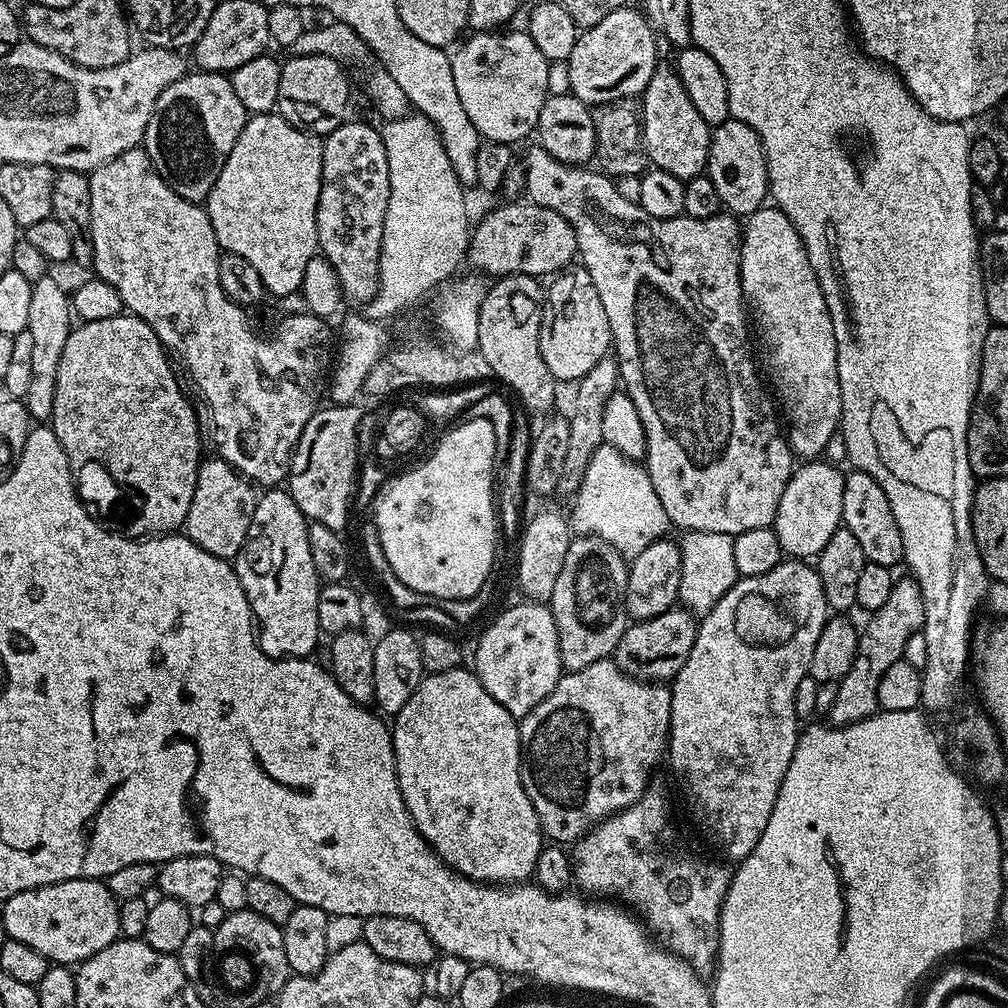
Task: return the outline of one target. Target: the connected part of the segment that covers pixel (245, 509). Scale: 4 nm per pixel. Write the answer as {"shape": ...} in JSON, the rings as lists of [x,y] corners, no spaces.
{"shape":[[[219,458],[211,459],[205,459],[196,471],[194,502],[190,502],[190,514],[186,514],[183,531],[195,544],[202,546],[206,554],[232,562],[242,550],[246,534],[250,534],[258,492],[227,462]]]}

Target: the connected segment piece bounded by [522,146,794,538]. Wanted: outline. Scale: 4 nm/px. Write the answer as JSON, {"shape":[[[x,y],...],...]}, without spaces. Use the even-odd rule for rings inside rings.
{"shape":[[[533,146],[522,159],[524,168],[524,176],[526,178],[525,193],[527,199],[538,206],[546,206],[550,210],[554,210],[558,214],[562,214],[562,218],[566,218],[566,222],[570,222],[570,226],[576,232],[576,250],[578,260],[582,267],[590,274],[590,282],[594,282],[594,286],[598,289],[598,298],[602,298],[602,307],[606,310],[606,319],[610,322],[610,330],[612,331],[612,348],[614,349],[614,357],[619,368],[619,379],[626,385],[628,397],[634,402],[634,406],[638,406],[638,418],[642,422],[642,430],[646,430],[646,471],[650,482],[654,486],[654,494],[658,494],[658,502],[662,502],[662,510],[666,510],[666,518],[669,525],[680,527],[684,532],[713,532],[714,534],[726,534],[730,537],[736,537],[746,530],[758,530],[759,528],[770,528],[775,525],[776,515],[778,514],[778,502],[782,502],[782,490],[786,490],[786,482],[791,478],[794,471],[794,453],[788,445],[788,437],[782,431],[781,421],[778,419],[777,409],[774,407],[774,400],[771,395],[760,385],[760,376],[756,373],[756,364],[752,361],[752,352],[748,349],[748,336],[750,340],[750,320],[746,315],[746,305],[744,303],[744,295],[742,294],[742,282],[740,281],[740,237],[742,235],[741,225],[738,223],[737,217],[731,214],[721,214],[719,216],[711,216],[710,218],[690,218],[686,215],[675,216],[674,218],[654,218],[650,214],[646,214],[646,210],[642,210],[639,204],[634,202],[626,202],[616,189],[613,177],[604,175],[599,170],[593,170],[588,166],[577,166],[574,164],[564,164],[558,158],[554,158],[545,148]]]}

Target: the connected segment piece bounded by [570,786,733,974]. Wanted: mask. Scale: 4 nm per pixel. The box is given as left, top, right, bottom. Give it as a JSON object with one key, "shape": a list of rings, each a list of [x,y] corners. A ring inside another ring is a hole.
{"shape":[[[649,787],[642,798],[638,798],[638,802],[621,812],[612,813],[590,829],[585,836],[575,841],[570,857],[574,884],[581,888],[577,888],[581,893],[596,898],[615,898],[621,905],[631,909],[643,921],[649,933],[669,952],[681,960],[687,960],[696,972],[708,974],[713,971],[716,951],[720,945],[720,911],[732,881],[733,869],[727,863],[724,865],[716,860],[691,856],[680,845],[676,828],[672,825],[672,812],[668,809],[668,800],[662,789]]]}

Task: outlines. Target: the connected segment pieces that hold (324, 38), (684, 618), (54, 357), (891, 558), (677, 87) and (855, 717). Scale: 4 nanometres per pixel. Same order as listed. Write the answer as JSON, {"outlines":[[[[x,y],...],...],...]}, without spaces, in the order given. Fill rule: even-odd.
{"outlines":[[[[340,20],[327,22],[321,28],[308,28],[305,32],[300,32],[292,40],[292,56],[329,56],[340,61],[345,69],[353,70],[360,75],[360,80],[364,83],[364,92],[368,95],[370,103],[376,107],[376,112],[381,116],[381,121],[387,122],[397,120],[409,115],[410,105],[406,98],[406,93],[398,87],[398,82],[390,78],[390,74],[382,65],[377,62],[366,42],[358,38],[358,34],[350,26],[346,26]]],[[[673,606],[666,614],[658,614],[658,618],[629,623],[614,653],[616,665],[635,680],[671,681],[678,670],[682,670],[686,658],[690,658],[697,627],[697,617],[680,606]]],[[[49,274],[32,281],[30,294],[30,322],[28,333],[33,342],[30,358],[30,386],[22,397],[28,413],[33,421],[48,422],[54,410],[54,386],[58,384],[58,362],[62,362],[62,350],[66,346],[66,338],[70,338],[74,327],[74,313],[69,293]]],[[[849,471],[844,477],[842,490],[842,524],[858,538],[862,546],[862,554],[869,564],[886,566],[895,569],[904,559],[902,550],[902,533],[898,530],[898,522],[894,522],[894,510],[890,510],[890,502],[886,498],[886,490],[870,478],[865,472]]],[[[658,66],[652,83],[642,94],[642,119],[644,122],[644,151],[648,153],[651,167],[666,170],[679,180],[689,180],[701,175],[708,166],[708,147],[712,141],[710,125],[690,102],[686,86],[682,86],[675,67]]],[[[911,578],[897,579],[893,583],[886,603],[878,606],[878,610],[867,617],[868,625],[859,629],[860,641],[854,658],[854,666],[846,670],[839,681],[838,694],[828,712],[827,719],[833,725],[853,724],[872,716],[880,708],[878,702],[878,682],[882,682],[882,674],[904,658],[906,642],[910,642],[910,634],[921,631],[924,627],[924,602],[922,590],[918,582]]]]}

